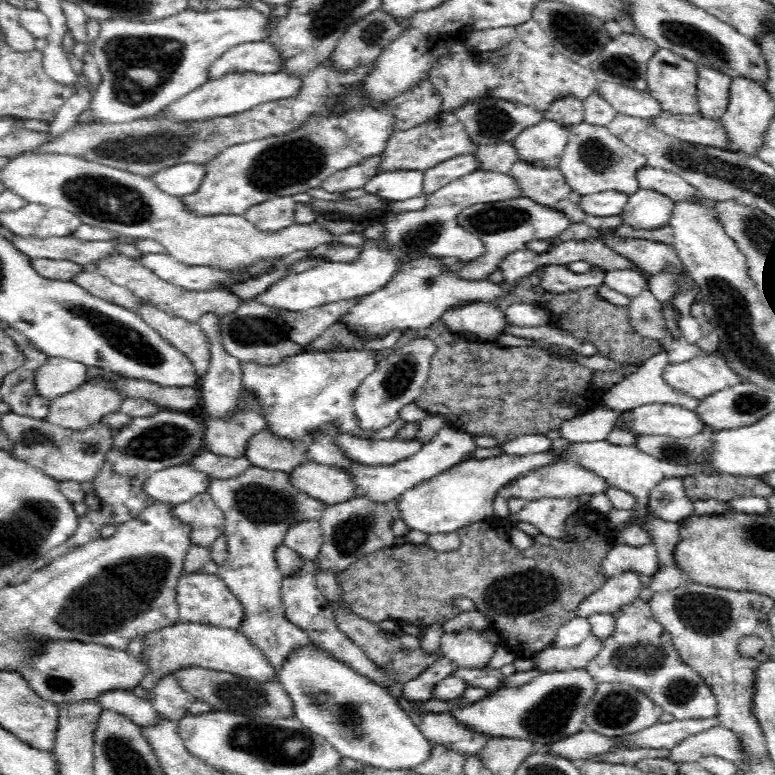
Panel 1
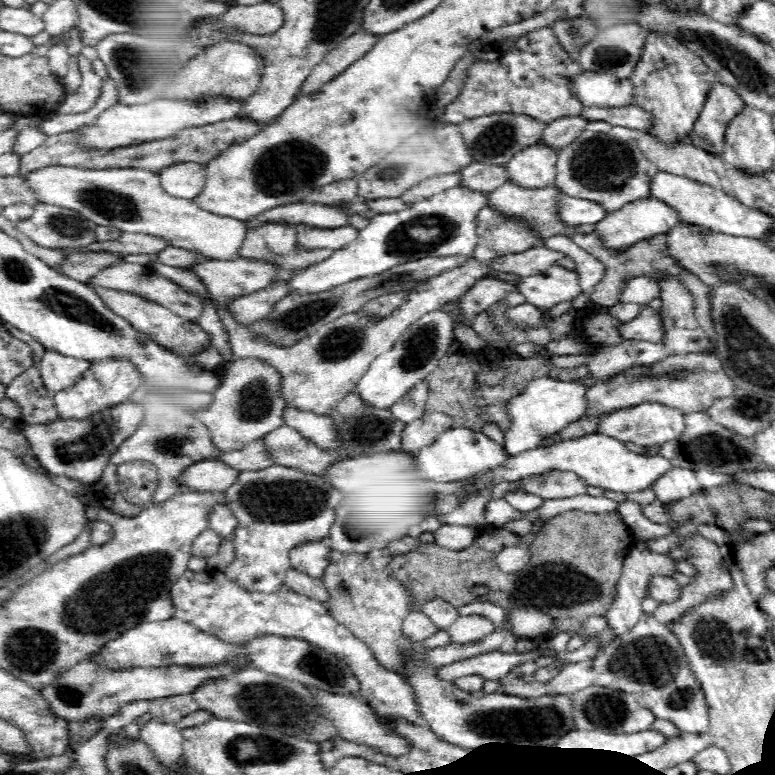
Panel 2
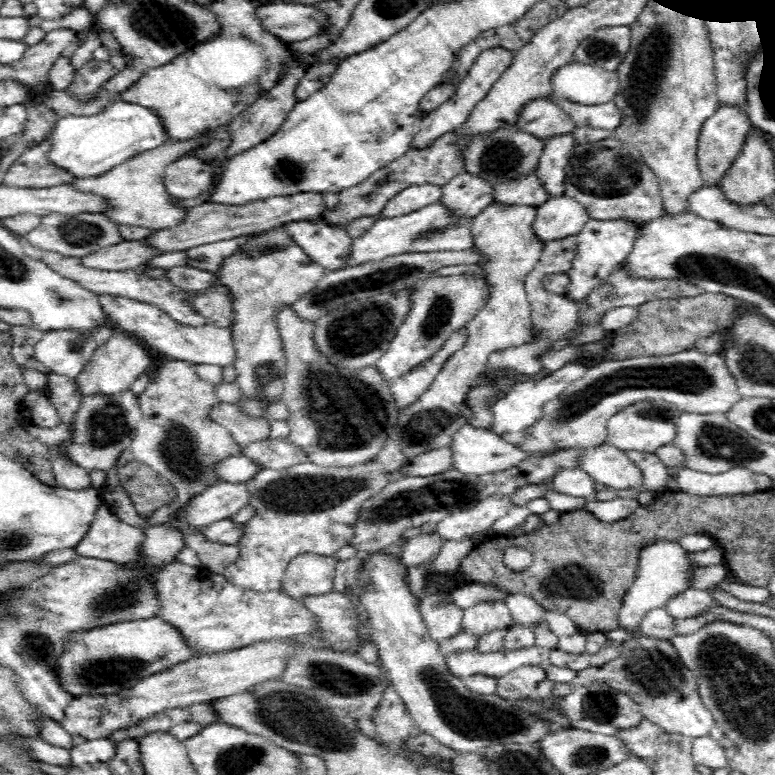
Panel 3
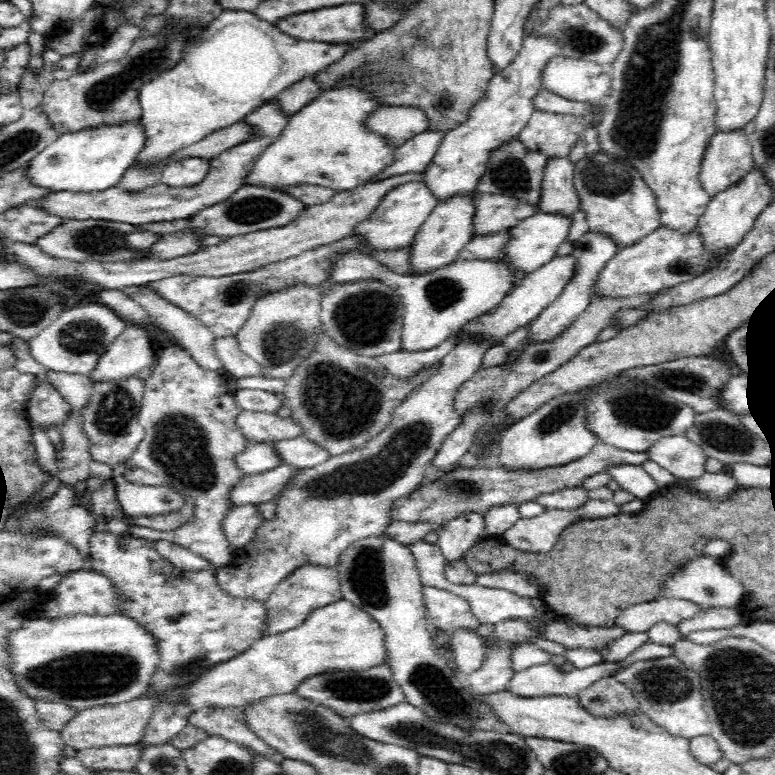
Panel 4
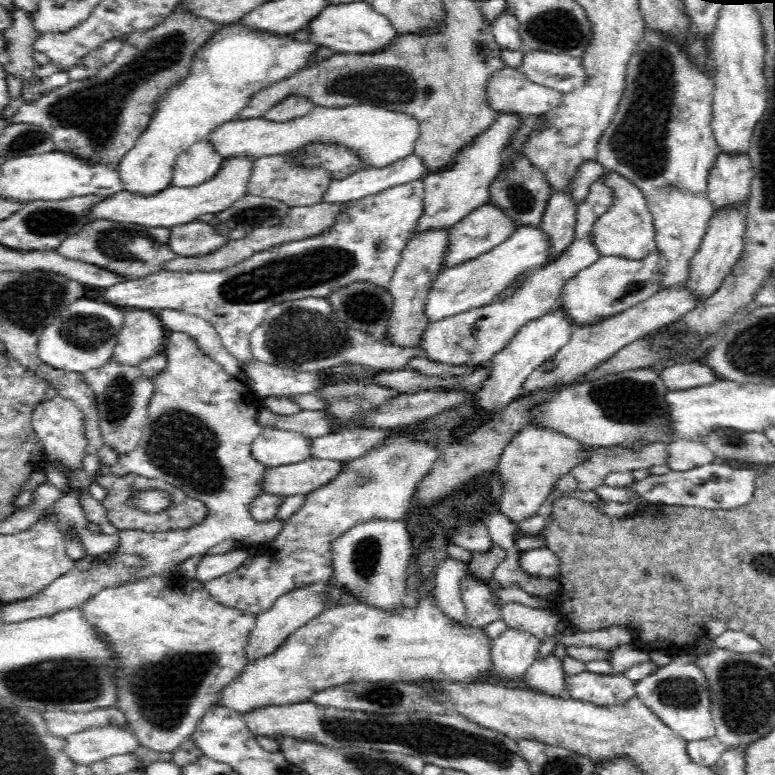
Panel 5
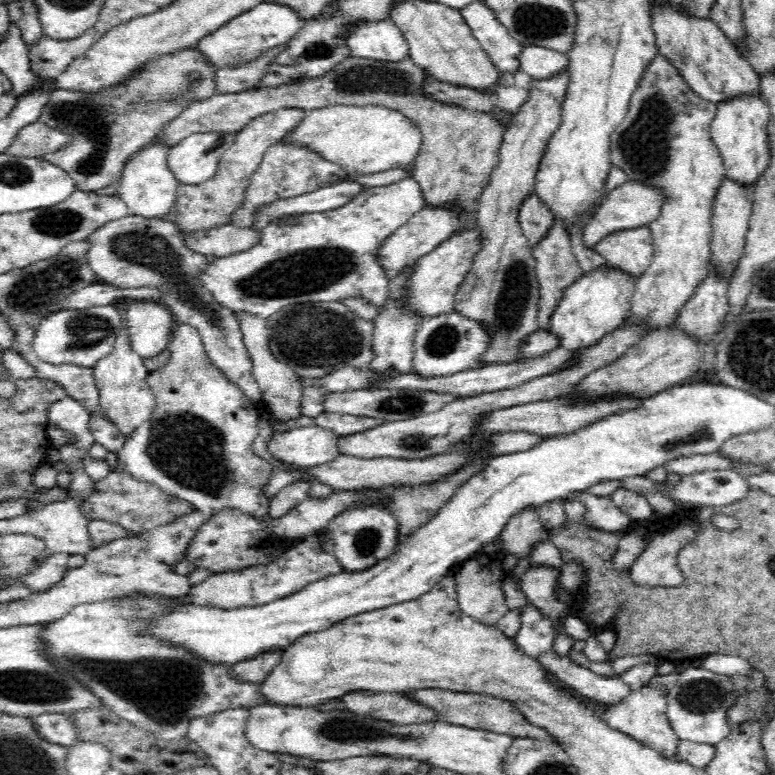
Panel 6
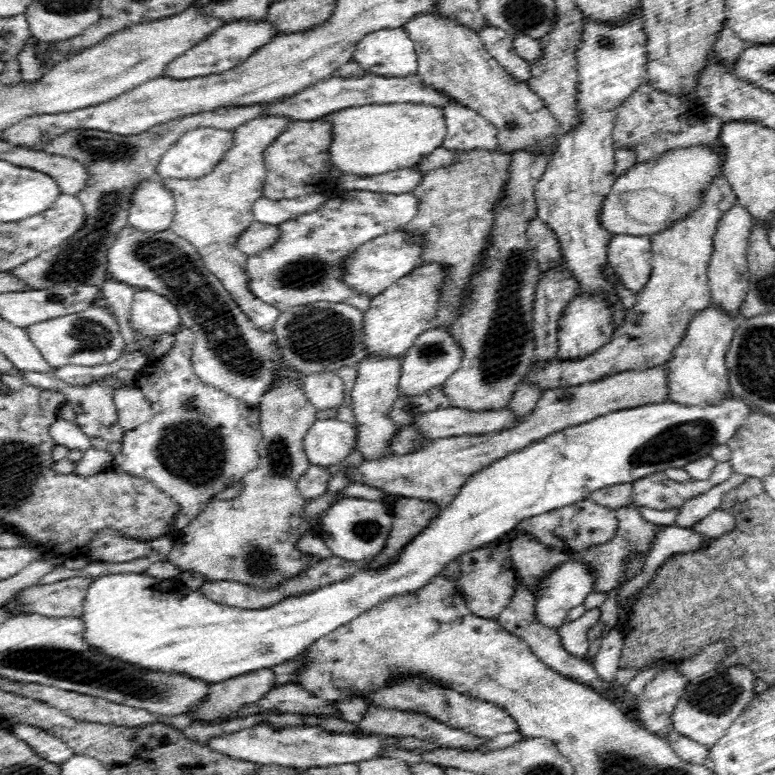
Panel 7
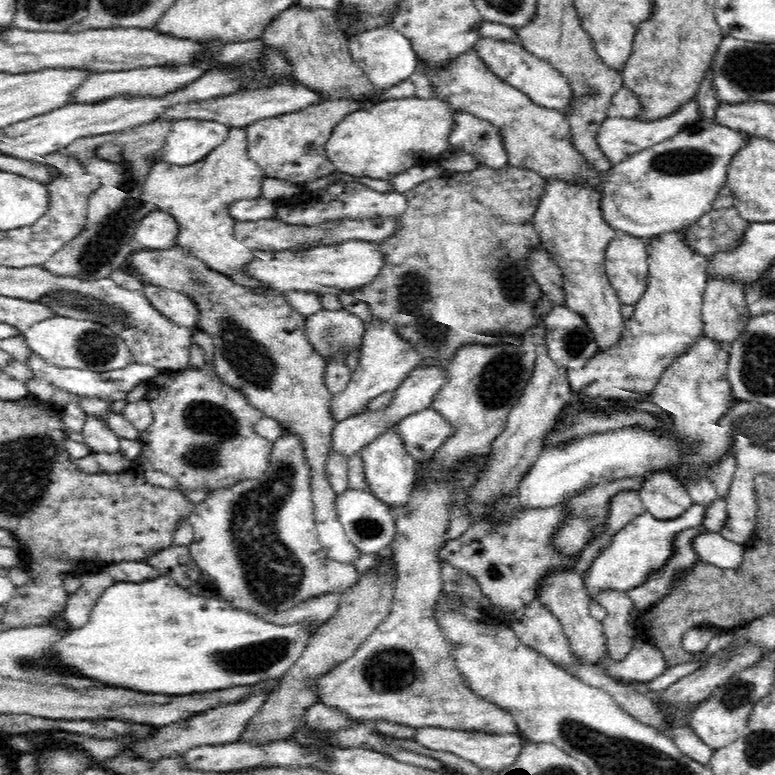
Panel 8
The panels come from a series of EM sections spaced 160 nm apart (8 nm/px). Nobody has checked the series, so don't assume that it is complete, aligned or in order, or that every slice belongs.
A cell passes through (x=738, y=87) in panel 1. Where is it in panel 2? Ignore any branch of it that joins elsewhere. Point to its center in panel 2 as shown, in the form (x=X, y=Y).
(x=750, y=144)

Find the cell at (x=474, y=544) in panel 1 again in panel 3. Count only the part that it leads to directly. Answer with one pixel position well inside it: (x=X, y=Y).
(x=581, y=567)

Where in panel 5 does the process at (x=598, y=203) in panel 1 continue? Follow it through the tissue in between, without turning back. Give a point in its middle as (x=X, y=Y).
(x=476, y=283)

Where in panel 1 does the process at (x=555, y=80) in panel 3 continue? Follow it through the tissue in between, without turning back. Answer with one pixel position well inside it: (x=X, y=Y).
(x=641, y=104)

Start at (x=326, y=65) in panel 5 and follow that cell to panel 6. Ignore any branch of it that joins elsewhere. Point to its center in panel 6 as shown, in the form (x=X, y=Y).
(x=460, y=147)

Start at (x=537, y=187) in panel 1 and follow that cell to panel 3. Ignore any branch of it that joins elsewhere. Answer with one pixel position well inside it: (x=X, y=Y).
(x=309, y=509)

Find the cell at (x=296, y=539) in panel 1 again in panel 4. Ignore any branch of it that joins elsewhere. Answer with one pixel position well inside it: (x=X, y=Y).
(x=310, y=587)

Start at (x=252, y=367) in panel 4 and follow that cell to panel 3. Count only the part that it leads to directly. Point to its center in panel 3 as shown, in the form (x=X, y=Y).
(x=204, y=344)

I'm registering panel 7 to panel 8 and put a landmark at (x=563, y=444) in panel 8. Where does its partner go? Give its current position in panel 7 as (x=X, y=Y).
(x=555, y=440)

